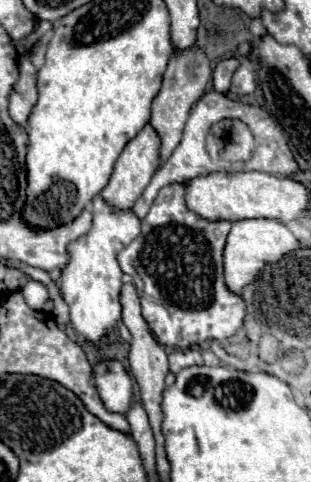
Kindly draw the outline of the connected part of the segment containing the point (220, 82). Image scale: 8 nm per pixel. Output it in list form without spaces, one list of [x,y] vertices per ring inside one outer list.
[[[226,58],[226,60],[220,60],[214,68],[214,90],[220,92],[220,94],[226,94],[228,88],[230,88],[230,78],[234,74],[234,70],[238,68],[238,60],[236,58]]]

